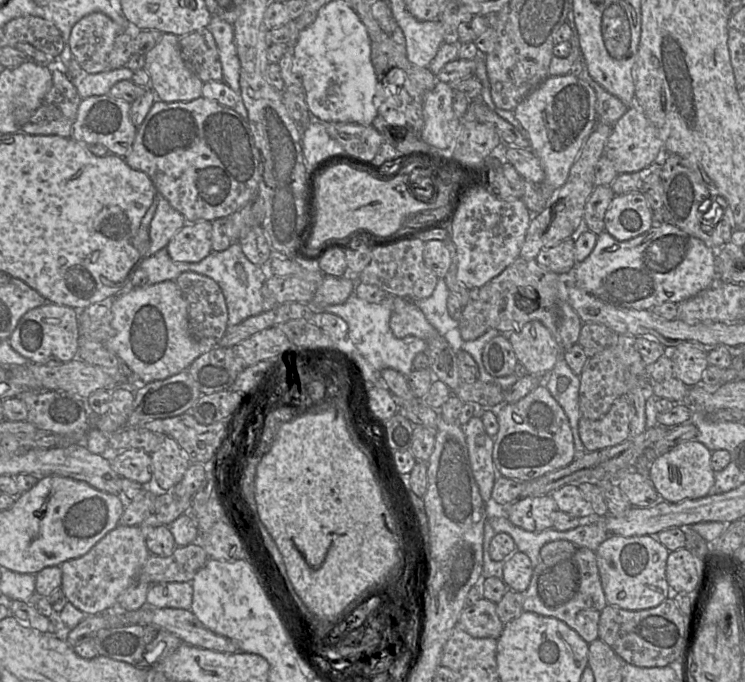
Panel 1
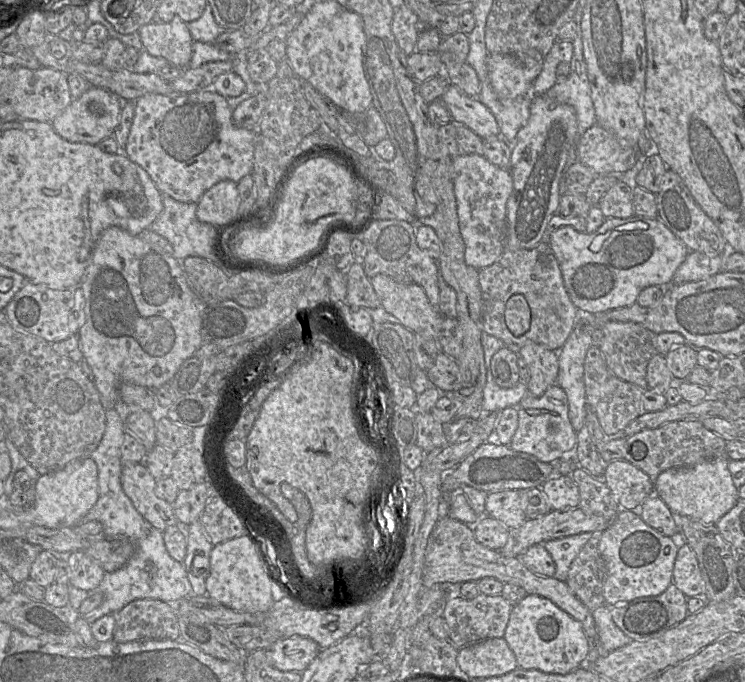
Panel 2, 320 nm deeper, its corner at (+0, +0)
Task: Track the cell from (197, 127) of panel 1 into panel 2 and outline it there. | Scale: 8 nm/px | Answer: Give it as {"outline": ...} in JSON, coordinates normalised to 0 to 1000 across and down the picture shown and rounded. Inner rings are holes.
{"outline":[[[266,132],[251,138],[195,138],[181,147],[181,166],[166,226],[189,243],[217,286],[246,298],[266,298],[272,284],[299,264],[319,268],[337,255],[345,188],[318,186],[311,176],[311,158],[290,133]]]}

